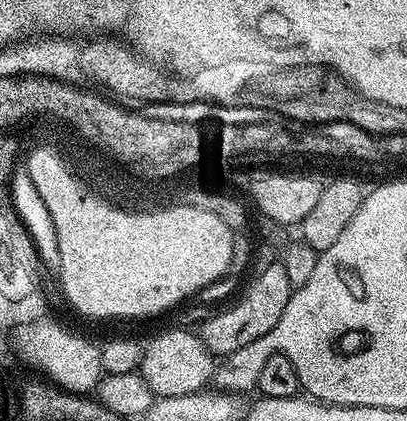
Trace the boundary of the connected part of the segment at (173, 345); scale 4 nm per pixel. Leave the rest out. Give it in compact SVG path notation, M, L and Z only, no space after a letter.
M170 329L158 334L143 348L138 373L157 398L186 396L203 390L214 376L215 356L203 345L201 336L184 329Z

